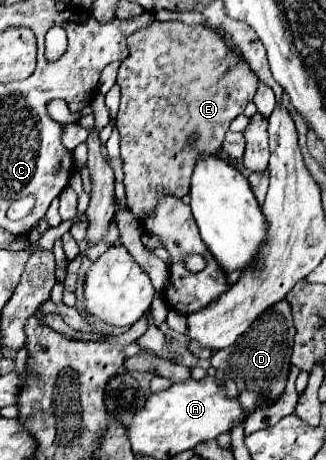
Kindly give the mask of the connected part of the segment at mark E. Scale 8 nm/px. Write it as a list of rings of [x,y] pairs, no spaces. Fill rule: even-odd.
[[[153,22],[147,28],[133,32],[127,40],[129,56],[121,62],[117,82],[121,86],[121,106],[117,114],[117,130],[121,134],[121,160],[125,172],[125,192],[127,204],[135,218],[143,218],[145,212],[151,212],[163,194],[183,198],[189,192],[193,164],[201,154],[217,154],[235,164],[239,170],[241,164],[229,158],[221,144],[229,130],[229,124],[245,110],[253,100],[257,88],[257,74],[249,68],[243,58],[237,58],[225,46],[223,38],[217,32],[209,32],[203,26],[187,26],[181,22]]]

